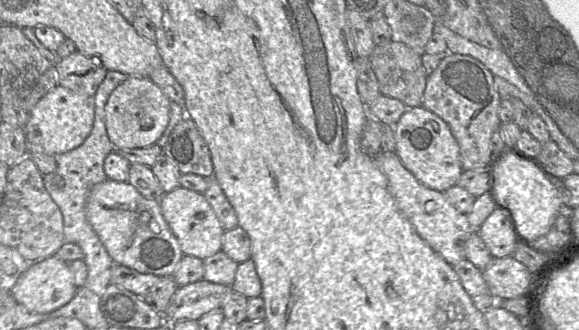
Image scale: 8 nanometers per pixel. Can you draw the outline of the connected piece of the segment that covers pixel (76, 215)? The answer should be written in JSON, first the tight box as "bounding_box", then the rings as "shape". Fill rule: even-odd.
{"bounding_box":[43,71,128,296],"shape":[[[107,71],[103,82],[94,95],[95,117],[89,136],[79,147],[55,155],[58,162],[56,170],[43,175],[45,189],[59,207],[63,217],[64,243],[74,243],[82,249],[83,260],[88,267],[85,287],[99,296],[103,295],[107,286],[111,283],[111,269],[115,263],[87,220],[86,204],[93,186],[108,179],[104,172],[104,160],[113,150],[113,145],[107,134],[105,105],[113,90],[127,78],[128,75],[123,72]]]}

